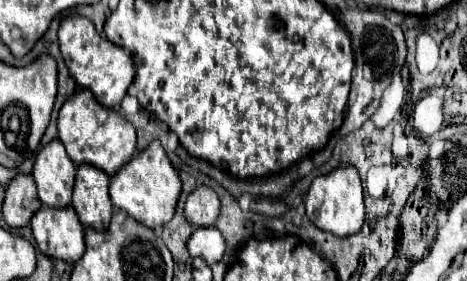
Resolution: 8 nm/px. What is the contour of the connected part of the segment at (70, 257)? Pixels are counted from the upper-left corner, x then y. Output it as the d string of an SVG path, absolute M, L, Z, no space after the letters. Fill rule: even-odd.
M70 205L40 207L32 215L32 233L38 249L52 259L74 263L84 253L84 227Z

